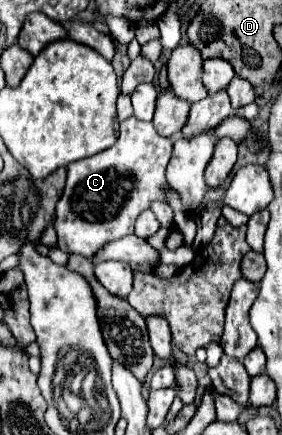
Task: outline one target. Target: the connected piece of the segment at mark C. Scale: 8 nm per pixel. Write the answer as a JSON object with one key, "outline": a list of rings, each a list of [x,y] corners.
{"outline":[[[129,117],[121,123],[121,135],[113,147],[71,163],[55,217],[59,249],[93,257],[109,241],[131,235],[141,211],[149,209],[153,201],[167,201],[163,187],[169,185],[165,169],[171,159],[171,149],[173,141],[161,137],[153,123]]]}

